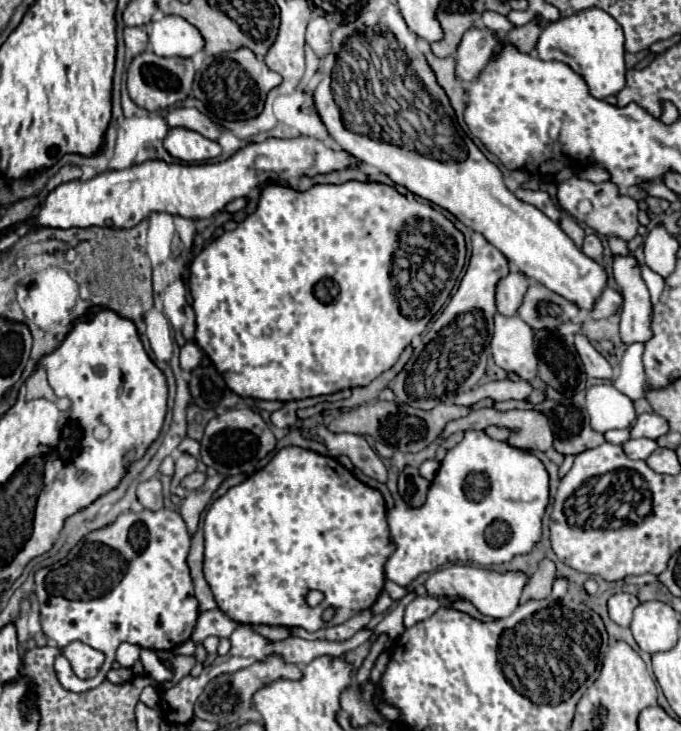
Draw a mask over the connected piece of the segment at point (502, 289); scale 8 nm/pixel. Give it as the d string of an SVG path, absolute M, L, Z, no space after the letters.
M512 271L508 277L504 277L496 289L498 313L502 313L506 317L516 315L518 305L522 305L522 297L524 297L526 289L528 289L528 279L524 273Z

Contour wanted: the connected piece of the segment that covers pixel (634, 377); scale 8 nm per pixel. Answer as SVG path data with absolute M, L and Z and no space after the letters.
M630 345L614 377L614 387L622 391L626 397L630 397L632 401L644 395L646 373L642 365L642 353L644 353L644 345Z

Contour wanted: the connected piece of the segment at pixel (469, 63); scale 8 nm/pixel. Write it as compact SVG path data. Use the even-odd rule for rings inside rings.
M472 27L464 33L454 55L454 61L456 61L454 75L458 77L458 81L462 81L464 89L474 84L476 75L488 63L494 51L494 45L496 45L496 37L494 37L494 31L490 29Z

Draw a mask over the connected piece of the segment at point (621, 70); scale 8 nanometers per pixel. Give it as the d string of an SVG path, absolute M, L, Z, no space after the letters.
M590 7L574 13L572 17L564 17L556 23L550 23L542 31L536 43L536 51L538 57L544 61L562 61L568 67L572 67L572 71L576 71L586 81L590 93L596 99L616 95L626 83L622 27L602 9Z

